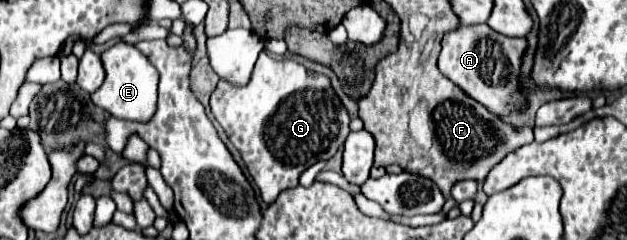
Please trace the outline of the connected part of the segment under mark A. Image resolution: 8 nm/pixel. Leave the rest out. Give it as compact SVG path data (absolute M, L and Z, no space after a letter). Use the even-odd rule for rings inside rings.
M488 24L460 26L456 32L448 32L444 36L438 68L454 84L464 88L464 92L468 92L468 96L472 96L476 102L500 116L510 116L528 106L528 96L520 82L520 68L526 48L526 38L500 36L498 32L492 32Z

